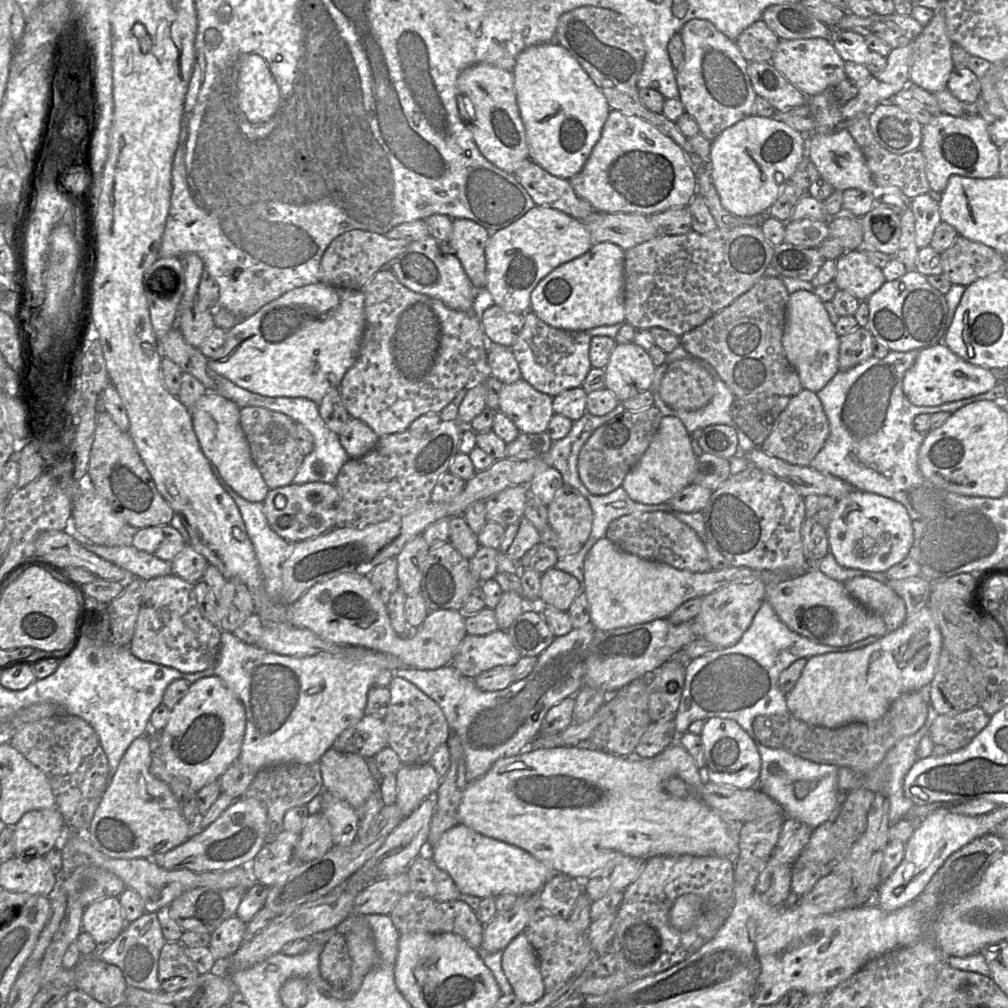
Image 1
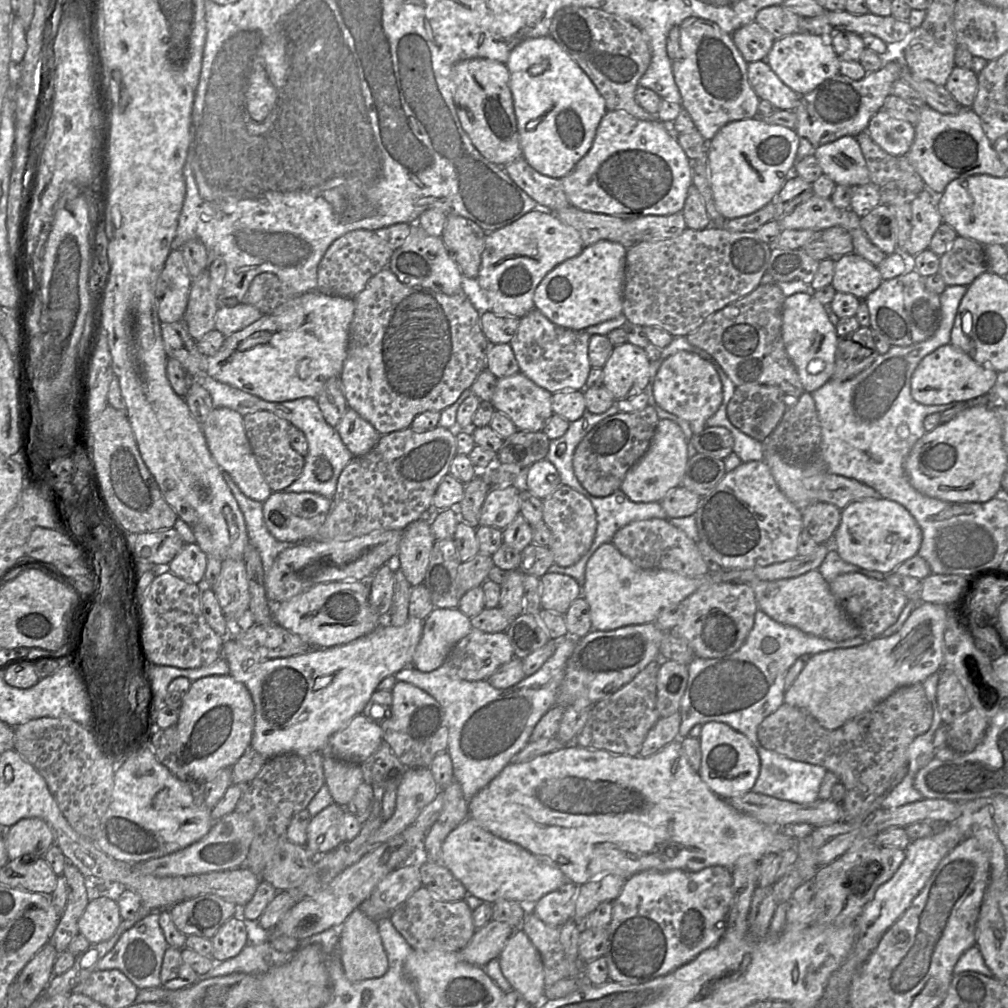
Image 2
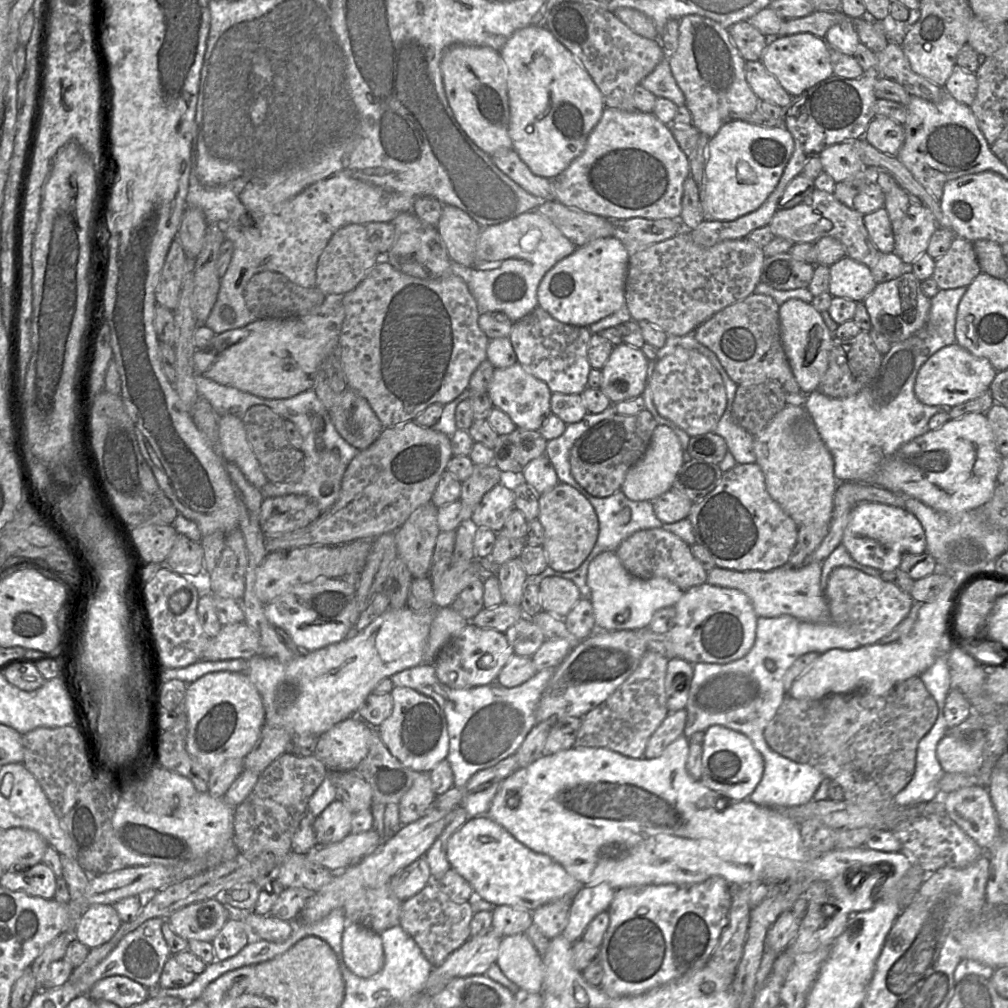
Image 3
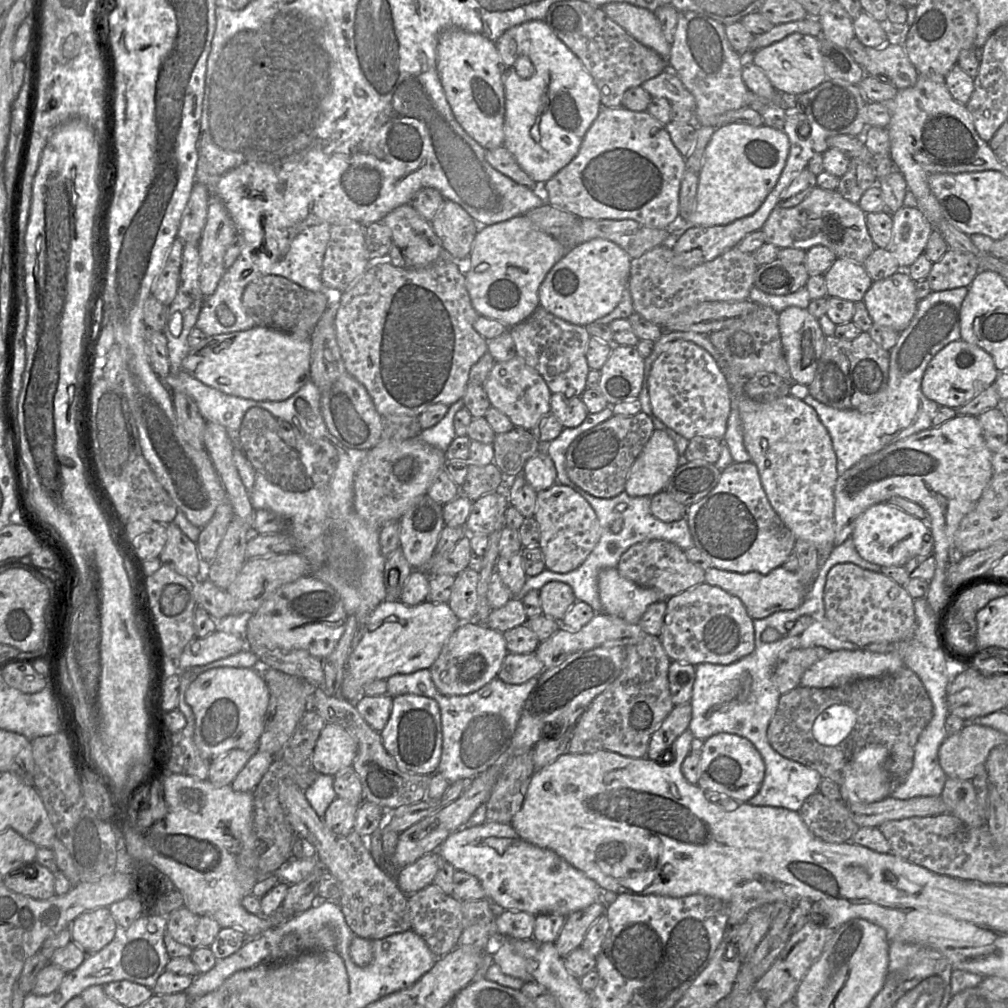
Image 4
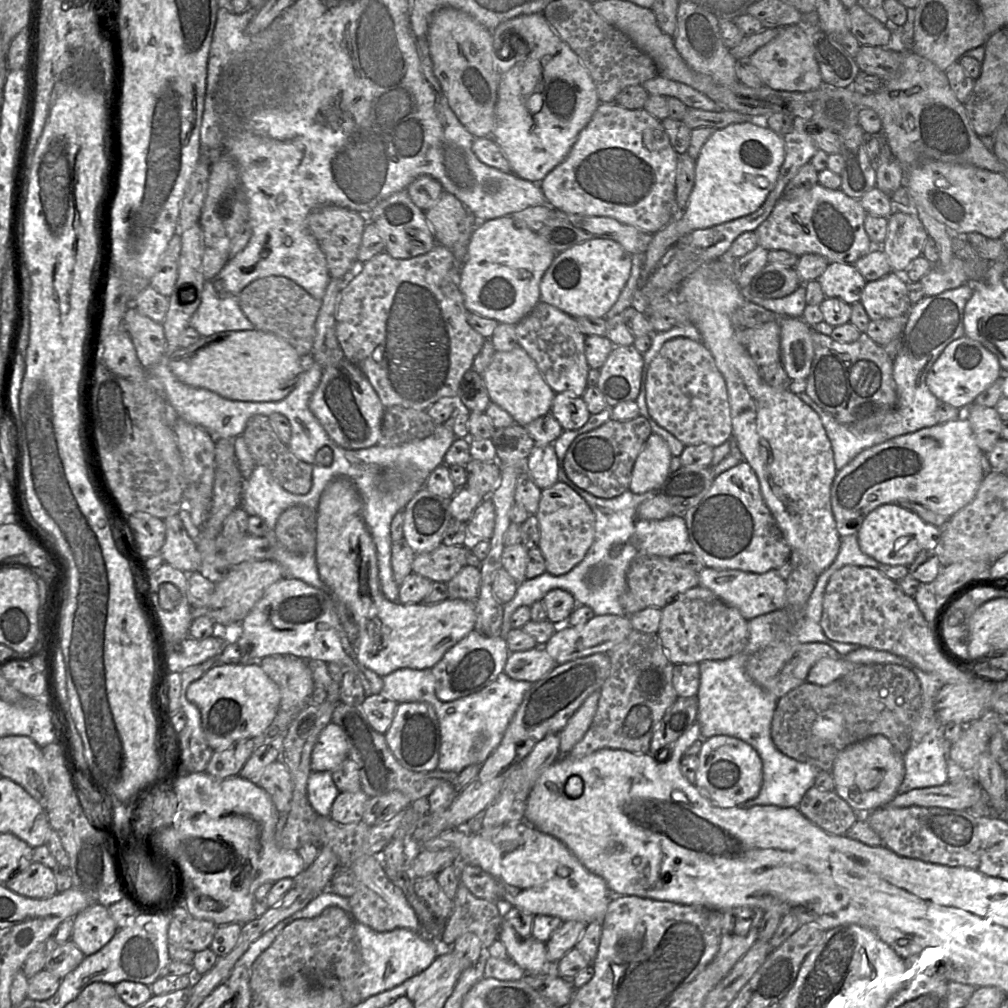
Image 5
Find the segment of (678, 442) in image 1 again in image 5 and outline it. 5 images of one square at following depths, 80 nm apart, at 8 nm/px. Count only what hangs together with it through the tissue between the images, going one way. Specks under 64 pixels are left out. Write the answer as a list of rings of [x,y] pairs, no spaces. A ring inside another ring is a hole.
[[[653,432],[636,458],[628,490],[634,494],[658,492],[670,474],[671,459],[668,443]]]

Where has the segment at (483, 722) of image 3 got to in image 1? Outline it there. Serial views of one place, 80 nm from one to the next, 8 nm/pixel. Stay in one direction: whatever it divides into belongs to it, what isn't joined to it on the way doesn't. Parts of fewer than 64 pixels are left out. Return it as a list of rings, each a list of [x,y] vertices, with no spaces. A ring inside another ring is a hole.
[[[589,622],[583,627],[573,628],[566,635],[555,637],[537,656],[531,673],[503,690],[483,691],[475,685],[473,679],[463,676],[449,664],[433,670],[418,670],[406,666],[394,672],[395,676],[414,684],[441,708],[450,731],[454,731],[461,740],[465,753],[466,779],[467,782],[472,782],[484,776],[498,759],[518,755],[529,748],[539,734],[547,712],[565,698],[575,696],[583,687],[585,660],[596,631],[599,630]]]

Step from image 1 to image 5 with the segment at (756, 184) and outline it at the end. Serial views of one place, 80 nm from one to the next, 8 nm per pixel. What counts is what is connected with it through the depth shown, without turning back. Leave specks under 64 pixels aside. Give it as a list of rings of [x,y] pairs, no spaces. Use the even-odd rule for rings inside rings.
[[[741,122],[715,129],[695,160],[694,185],[688,203],[683,210],[683,216],[677,221],[670,221],[653,235],[652,241],[645,252],[645,262],[641,268],[639,287],[644,285],[644,281],[657,268],[666,252],[676,246],[684,236],[693,230],[711,228],[757,211],[773,189],[784,157],[783,136],[778,135],[768,127],[761,127],[751,122]],[[746,175],[758,175],[765,178],[766,186],[762,188],[746,181]]]

